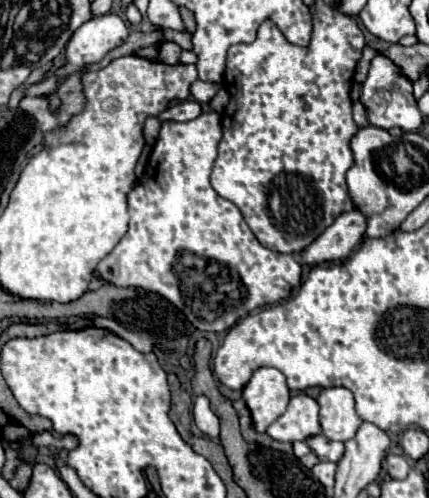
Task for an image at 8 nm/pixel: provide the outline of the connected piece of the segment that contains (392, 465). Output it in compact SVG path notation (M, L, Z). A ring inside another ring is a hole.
M390 454L390 456L386 458L386 472L388 472L392 478L396 478L396 480L406 478L408 470L410 470L410 466L408 466L408 462L406 462L404 456Z

